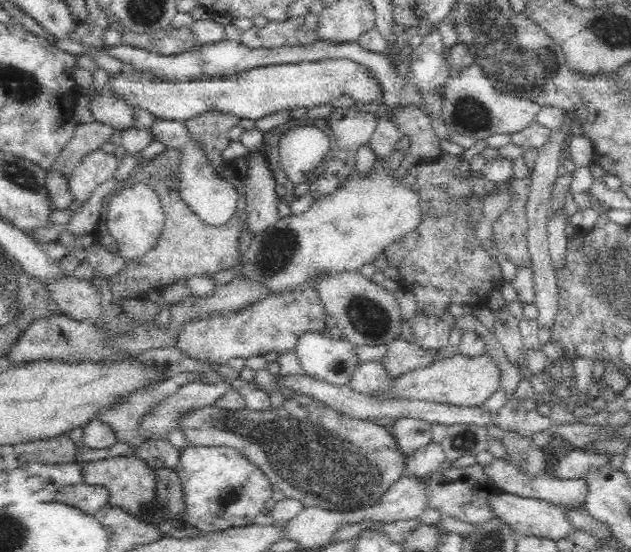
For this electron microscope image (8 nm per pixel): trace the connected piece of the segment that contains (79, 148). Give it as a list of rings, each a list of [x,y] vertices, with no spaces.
[[[99,121],[78,122],[73,129],[67,144],[56,156],[55,169],[63,169],[67,177],[74,171],[79,159],[89,151],[97,150],[100,146],[111,138],[115,129],[111,125],[103,124]]]

